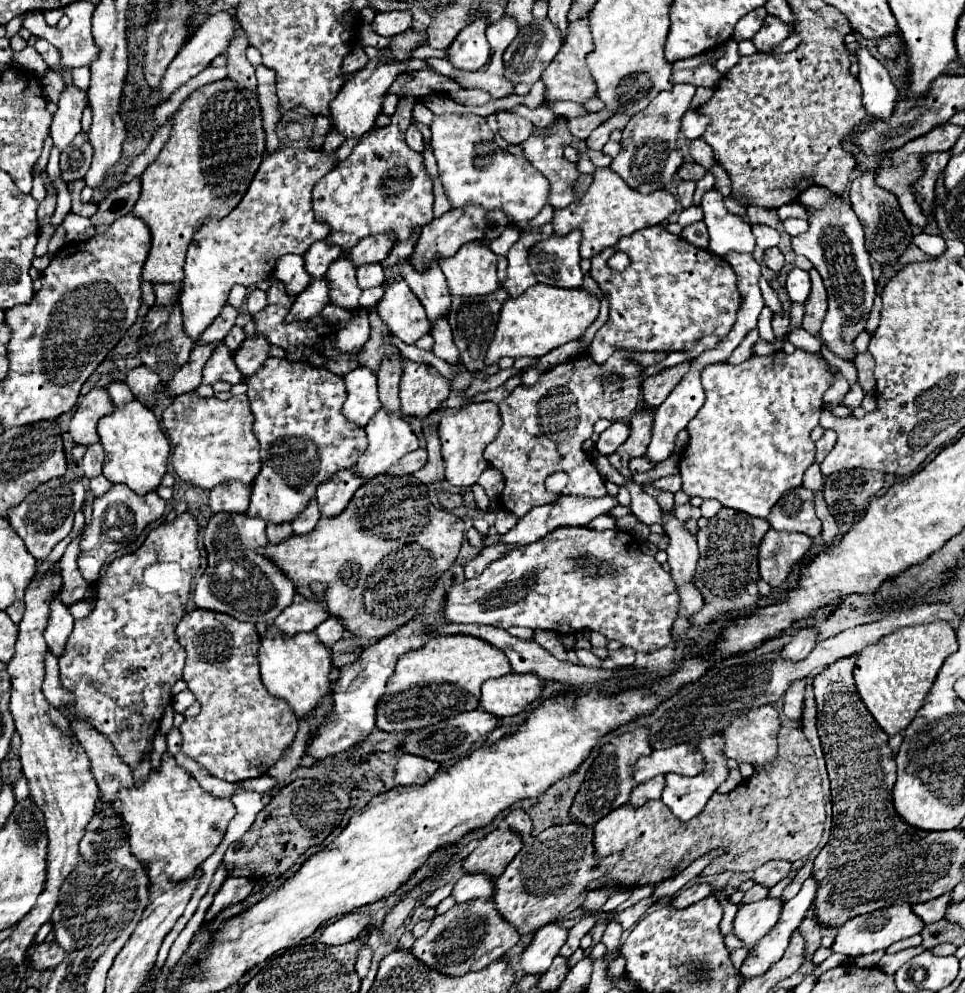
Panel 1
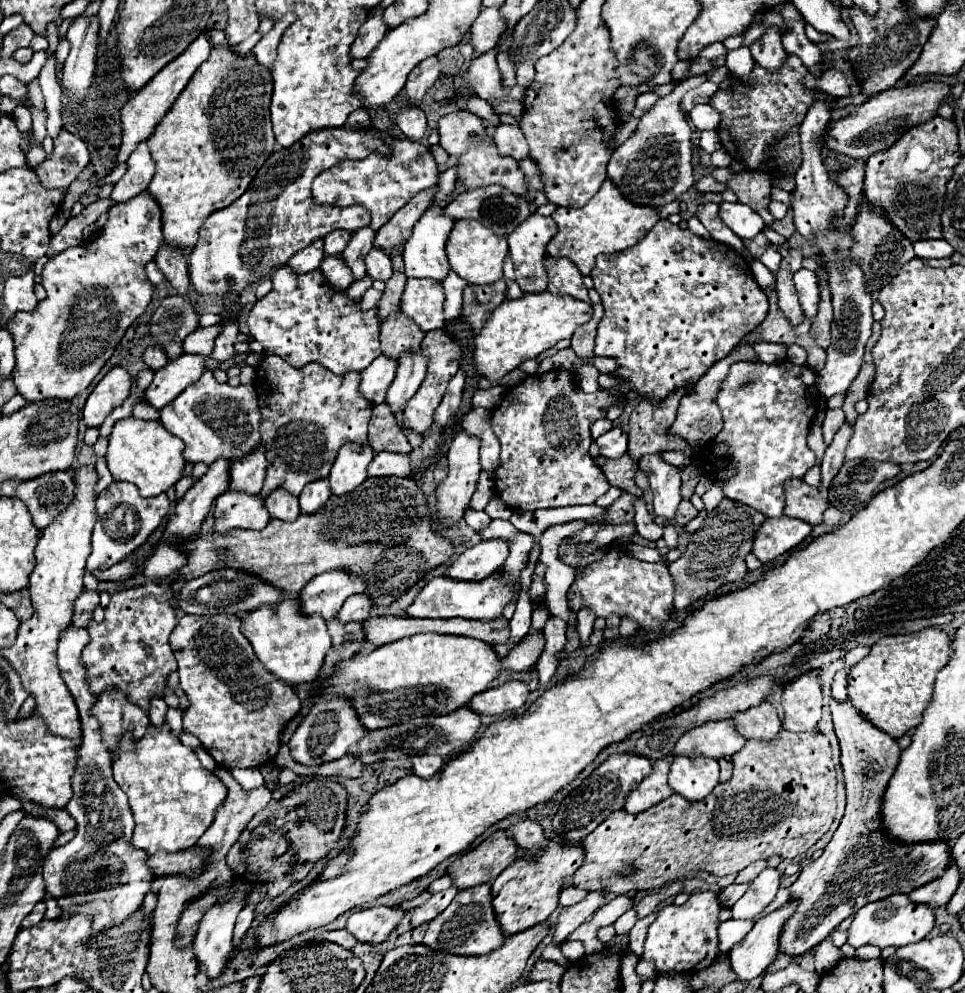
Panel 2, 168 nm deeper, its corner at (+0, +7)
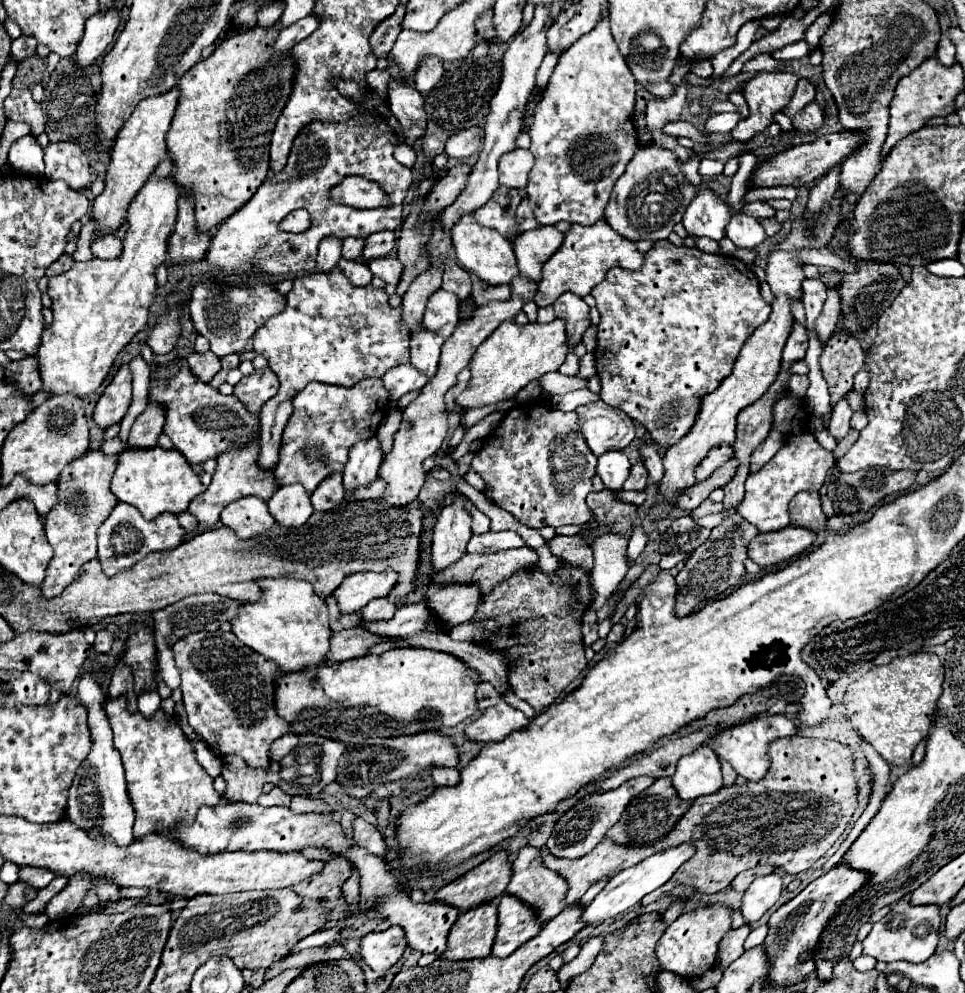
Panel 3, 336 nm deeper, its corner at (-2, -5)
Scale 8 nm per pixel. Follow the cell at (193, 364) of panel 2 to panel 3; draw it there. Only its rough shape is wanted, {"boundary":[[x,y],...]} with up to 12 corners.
{"boundary":[[157,404],[131,426],[127,448],[155,448],[165,410]]}

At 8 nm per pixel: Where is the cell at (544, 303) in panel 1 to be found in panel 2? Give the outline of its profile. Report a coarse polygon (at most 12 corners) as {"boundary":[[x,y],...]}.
{"boundary":[[569,294],[505,300],[475,338],[481,376],[499,380],[571,338],[593,306]]}

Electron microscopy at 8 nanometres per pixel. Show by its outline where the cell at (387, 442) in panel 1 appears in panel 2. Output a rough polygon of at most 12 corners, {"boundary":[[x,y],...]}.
{"boundary":[[415,352],[397,360],[385,404],[399,414],[421,386],[427,360]]}

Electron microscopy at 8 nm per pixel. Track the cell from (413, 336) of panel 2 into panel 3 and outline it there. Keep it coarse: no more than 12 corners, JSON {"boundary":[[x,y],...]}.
{"boundary":[[441,266],[419,274],[403,296],[403,328],[413,330],[431,294],[441,288]]}

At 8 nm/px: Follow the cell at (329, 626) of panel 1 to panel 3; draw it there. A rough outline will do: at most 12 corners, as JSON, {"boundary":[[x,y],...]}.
{"boundary":[[375,598],[361,610],[365,620],[387,620],[397,612],[395,602]]}

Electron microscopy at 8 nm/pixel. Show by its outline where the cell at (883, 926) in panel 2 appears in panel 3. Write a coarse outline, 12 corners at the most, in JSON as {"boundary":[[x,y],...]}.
{"boundary":[[891,906],[863,940],[883,962],[925,962],[937,948],[939,906]]}

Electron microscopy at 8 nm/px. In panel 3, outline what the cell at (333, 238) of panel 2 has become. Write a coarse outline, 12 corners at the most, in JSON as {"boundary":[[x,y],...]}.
{"boundary":[[363,238],[343,240],[343,258],[357,260],[365,248]]}

